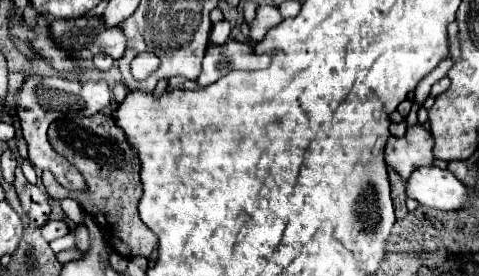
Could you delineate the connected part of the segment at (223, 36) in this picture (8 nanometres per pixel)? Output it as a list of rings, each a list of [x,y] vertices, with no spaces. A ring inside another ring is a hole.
[[[221,20],[221,22],[217,22],[217,24],[213,26],[213,30],[211,30],[211,42],[223,44],[223,42],[229,40],[229,34],[231,34],[231,24],[229,24],[227,20]]]

